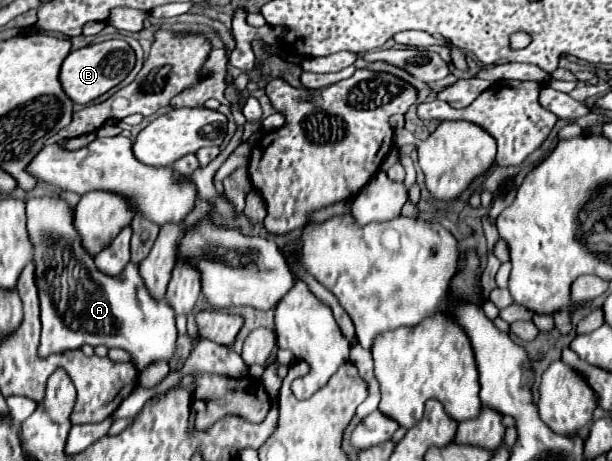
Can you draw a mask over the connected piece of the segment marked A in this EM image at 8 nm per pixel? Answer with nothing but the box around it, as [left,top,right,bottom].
[26,197,176,371]

